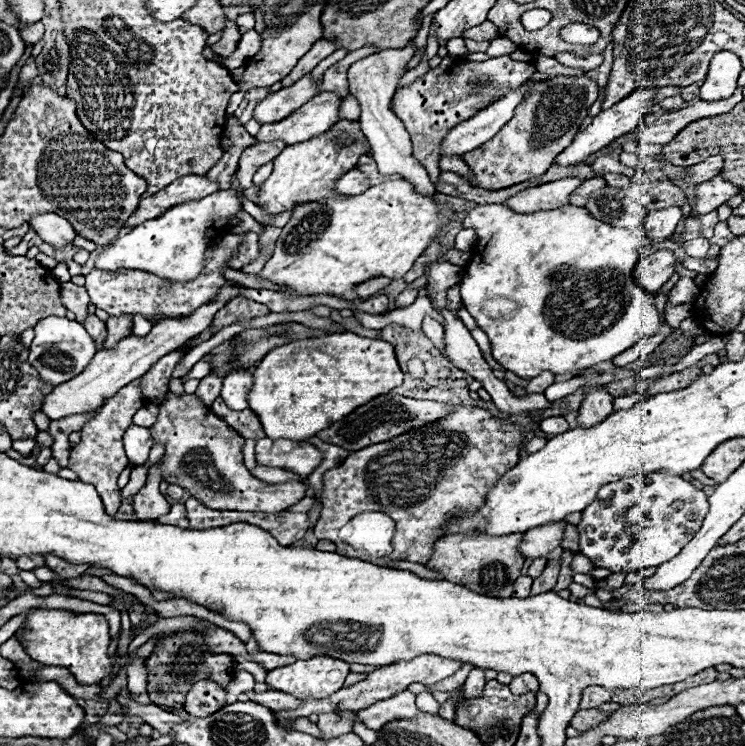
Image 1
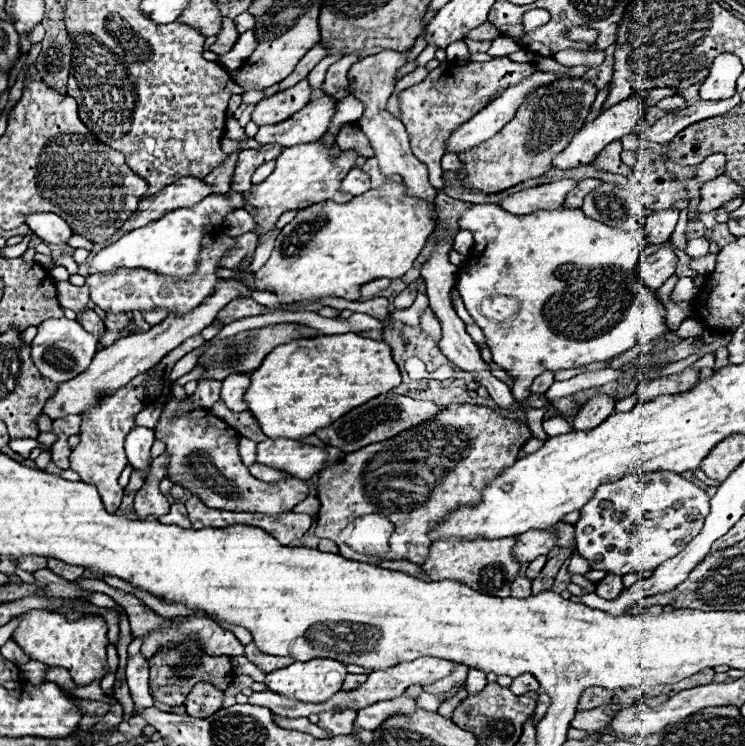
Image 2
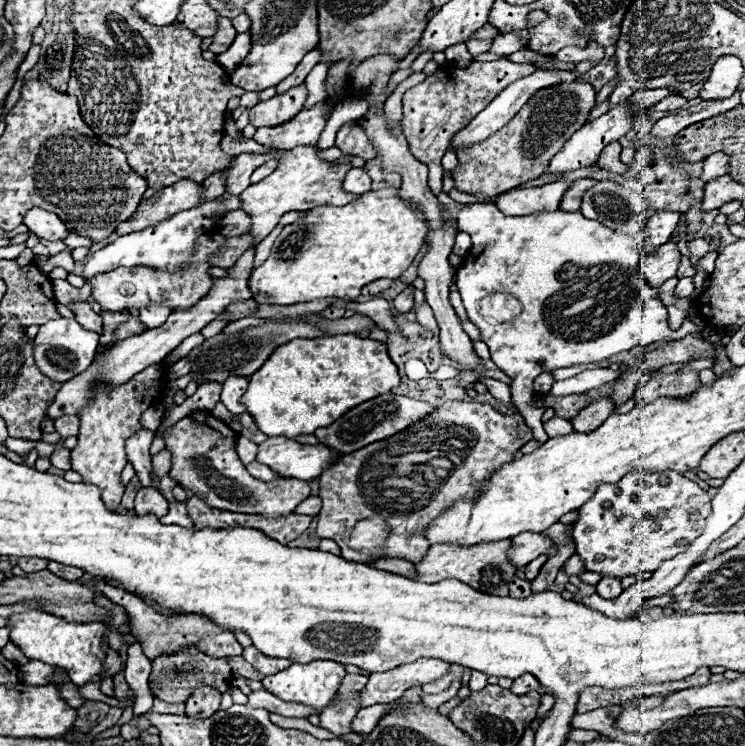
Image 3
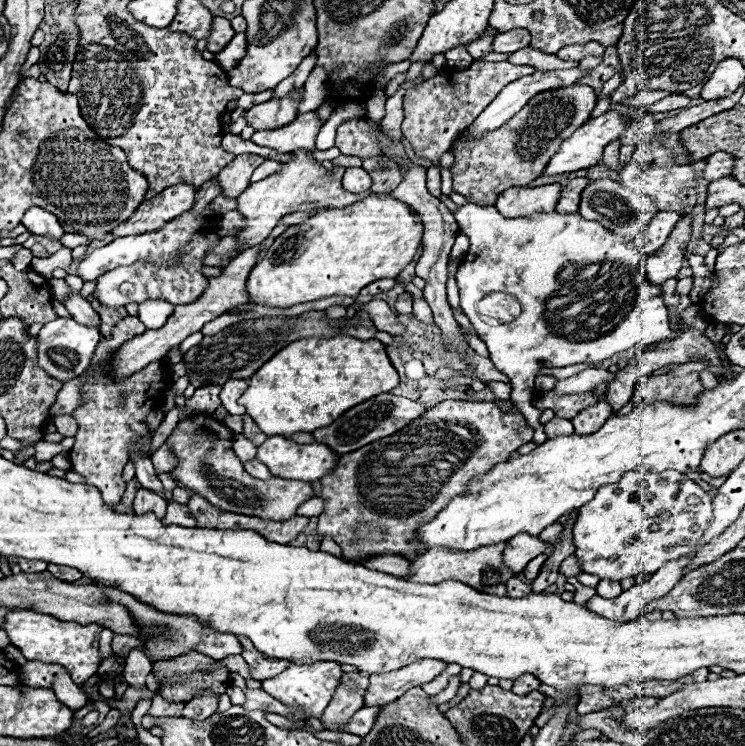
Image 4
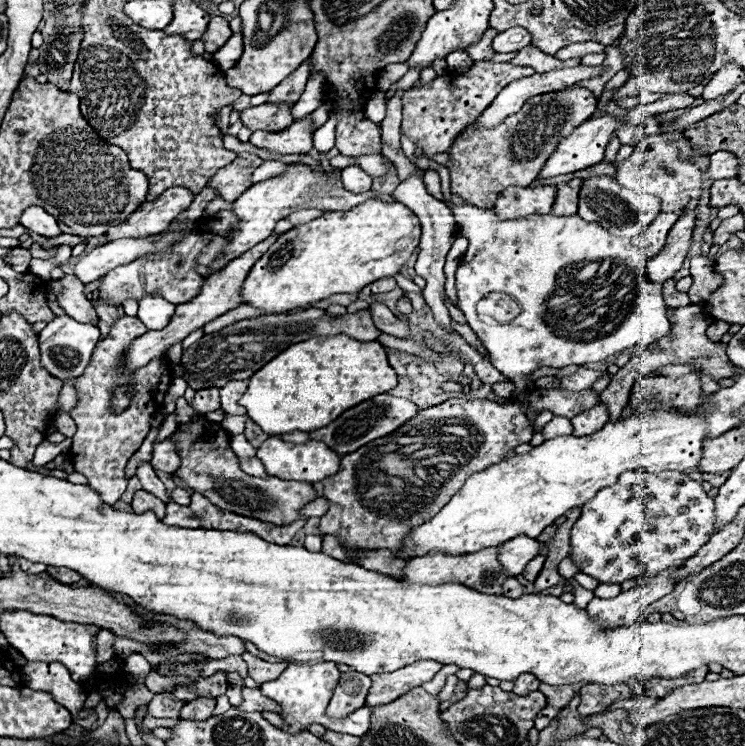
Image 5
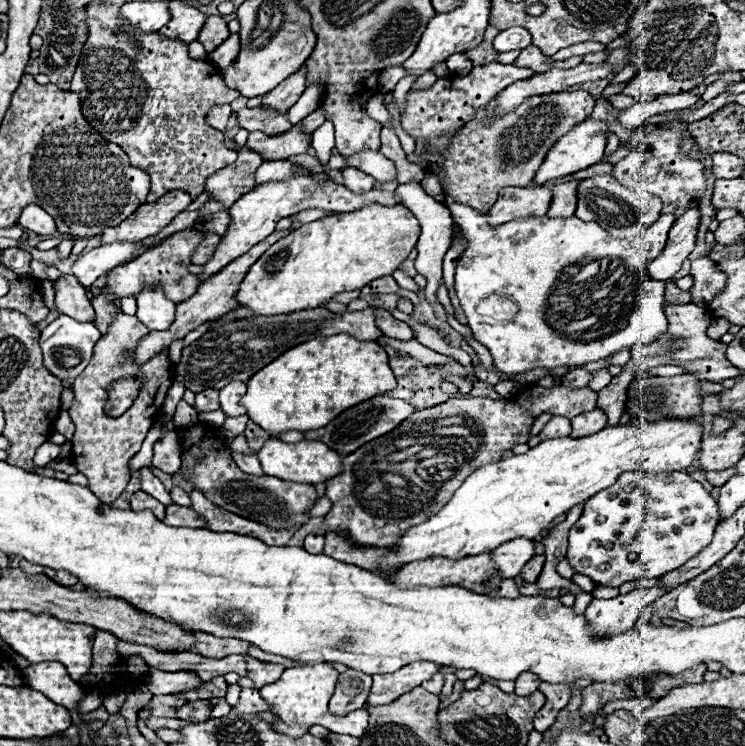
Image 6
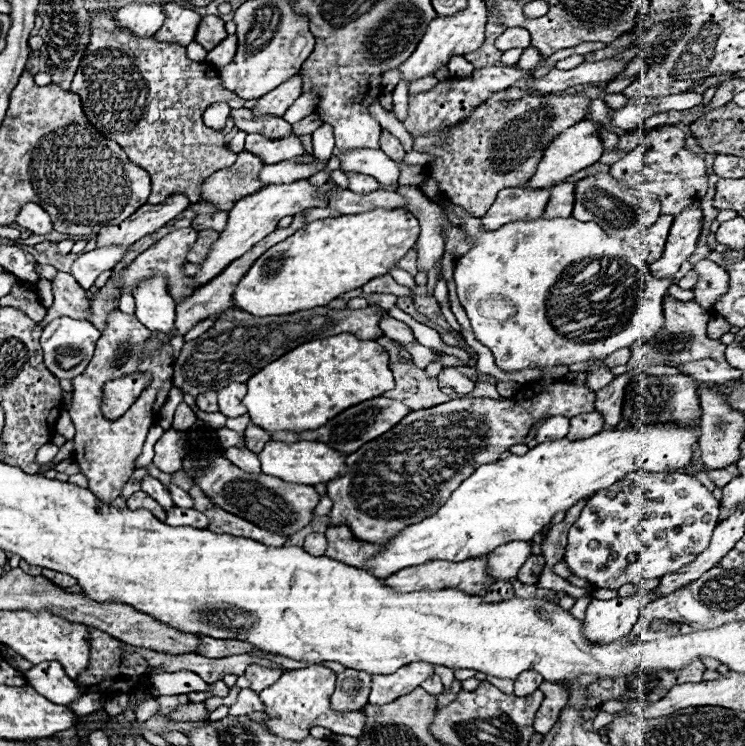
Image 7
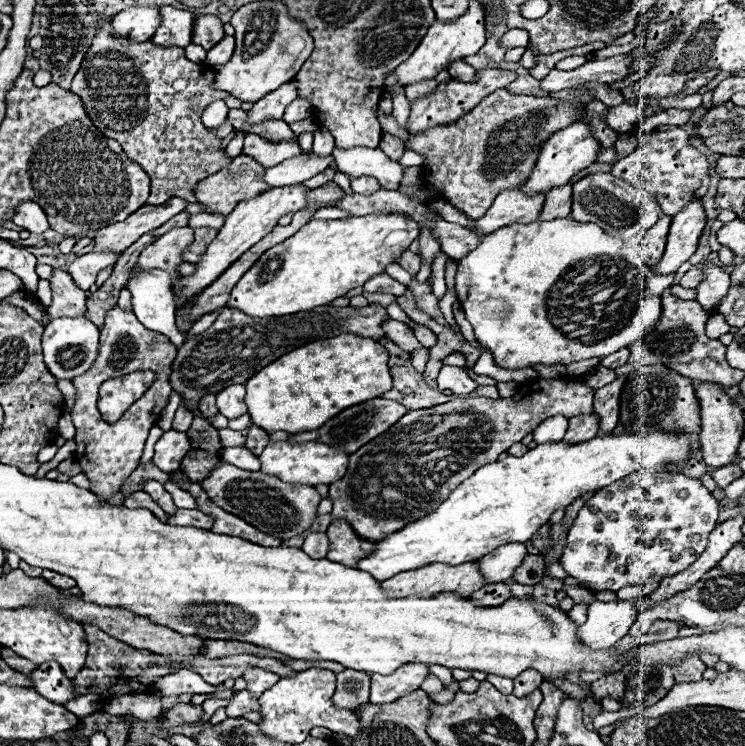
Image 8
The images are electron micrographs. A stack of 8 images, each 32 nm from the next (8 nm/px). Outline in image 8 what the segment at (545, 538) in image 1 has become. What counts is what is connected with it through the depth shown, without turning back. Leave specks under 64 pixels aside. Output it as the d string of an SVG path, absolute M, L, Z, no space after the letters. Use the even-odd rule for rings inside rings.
M504 544L478 560L480 574L484 576L484 580L488 580L488 584L504 582L514 576L514 570L520 566L526 554L528 552L524 544Z

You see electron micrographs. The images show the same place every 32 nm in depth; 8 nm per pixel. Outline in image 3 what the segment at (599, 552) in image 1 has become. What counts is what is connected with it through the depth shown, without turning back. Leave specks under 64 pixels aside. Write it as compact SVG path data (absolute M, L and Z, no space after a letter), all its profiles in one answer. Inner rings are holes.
M628 472L628 476L616 484L602 484L594 498L578 510L578 520L572 528L576 554L582 558L586 572L598 572L610 578L638 576L646 570L654 572L664 560L684 552L684 548L688 548L688 544L700 536L712 512L710 500L712 498L706 490L684 478L680 472Z

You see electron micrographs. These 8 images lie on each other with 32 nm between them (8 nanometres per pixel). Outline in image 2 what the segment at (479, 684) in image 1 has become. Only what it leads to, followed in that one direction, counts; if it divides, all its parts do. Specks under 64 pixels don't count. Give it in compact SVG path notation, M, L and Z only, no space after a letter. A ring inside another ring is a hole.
M470 670L468 674L468 680L466 680L466 688L468 688L468 694L478 694L480 690L484 689L488 682L486 682L486 674L484 672L478 672L478 670Z

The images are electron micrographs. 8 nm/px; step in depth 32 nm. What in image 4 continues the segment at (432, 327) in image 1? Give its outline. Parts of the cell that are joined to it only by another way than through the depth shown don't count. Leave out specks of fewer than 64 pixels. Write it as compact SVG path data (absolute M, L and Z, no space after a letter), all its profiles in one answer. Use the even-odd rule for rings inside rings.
M413 295L412 298L416 318L418 318L418 320L422 320L422 322L426 322L426 324L430 324L430 322L432 322L432 312L430 312L430 308L428 308L426 301L423 298L415 298Z

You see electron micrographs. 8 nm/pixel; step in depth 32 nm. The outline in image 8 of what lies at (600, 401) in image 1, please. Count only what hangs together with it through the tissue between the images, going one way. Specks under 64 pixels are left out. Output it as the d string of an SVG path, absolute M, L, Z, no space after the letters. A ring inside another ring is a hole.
M596 414L576 416L570 420L564 440L568 440L568 444L580 444L580 440L588 440L596 434L598 434L598 416Z

